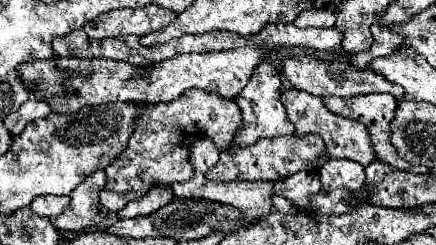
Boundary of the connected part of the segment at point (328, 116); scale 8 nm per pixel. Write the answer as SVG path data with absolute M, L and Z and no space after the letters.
M292 88L292 90L282 92L282 94L280 94L280 100L282 100L284 108L286 108L286 114L288 114L290 122L296 126L296 132L294 132L296 136L318 134L318 136L326 142L326 148L330 150L330 152L328 152L330 156L348 158L348 160L360 162L362 166L368 166L370 162L376 160L376 154L374 154L374 150L372 150L372 140L370 140L370 136L368 136L366 126L362 126L360 122L354 122L354 120L350 120L350 118L342 118L342 116L332 114L330 110L326 110L322 98Z

